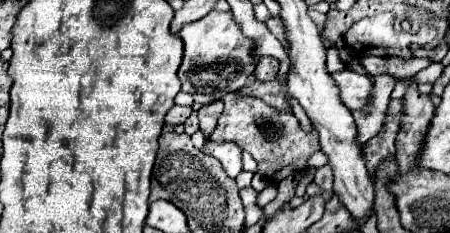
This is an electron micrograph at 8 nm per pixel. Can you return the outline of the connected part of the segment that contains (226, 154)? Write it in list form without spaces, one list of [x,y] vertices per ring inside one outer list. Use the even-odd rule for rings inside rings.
[[[208,141],[202,151],[208,151],[210,155],[214,155],[216,159],[220,159],[220,163],[224,165],[224,171],[228,171],[228,175],[236,177],[242,171],[242,149],[238,143],[234,141]]]

